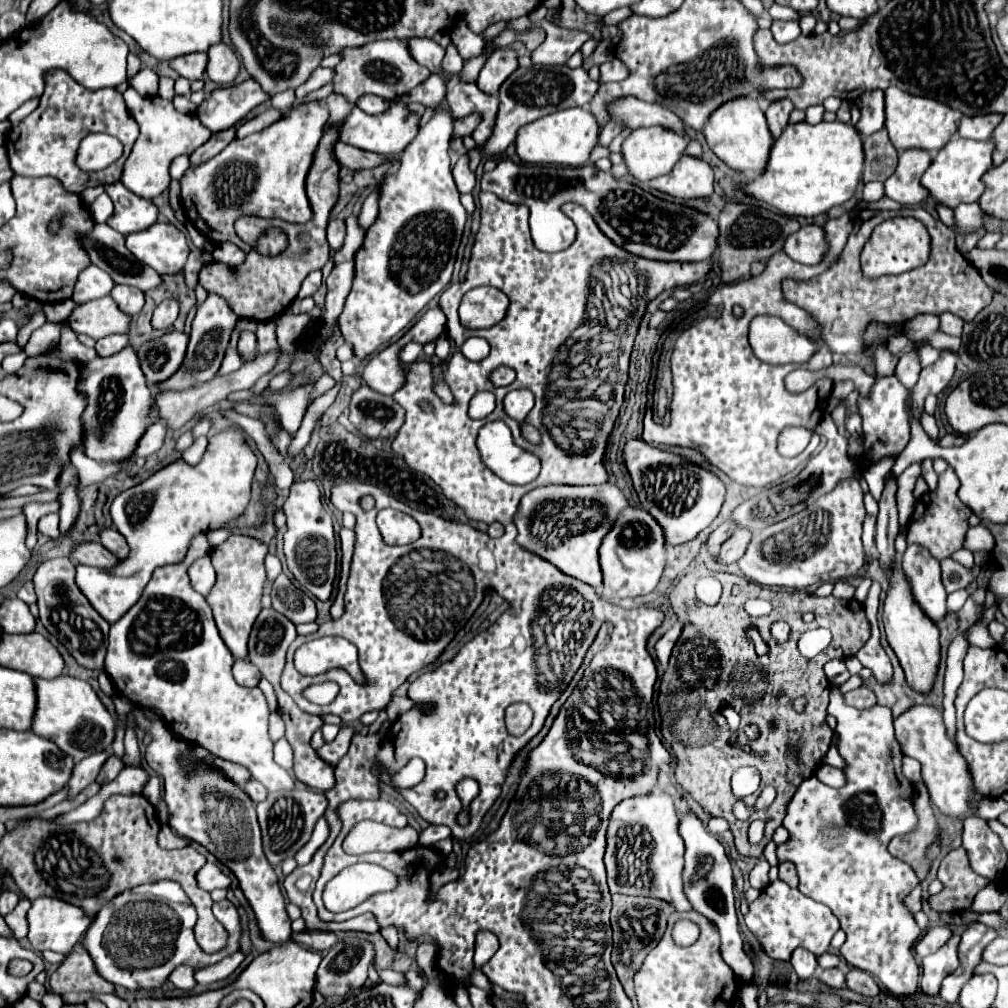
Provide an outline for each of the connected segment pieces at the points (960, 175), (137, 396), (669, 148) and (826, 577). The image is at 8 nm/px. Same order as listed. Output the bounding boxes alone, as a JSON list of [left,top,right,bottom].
[[921,137,993,209],[77,345,159,463],[623,125,691,181],[737,479,865,589]]

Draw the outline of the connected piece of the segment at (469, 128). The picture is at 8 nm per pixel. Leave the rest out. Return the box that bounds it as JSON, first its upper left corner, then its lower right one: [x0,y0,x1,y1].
[451,113,481,139]

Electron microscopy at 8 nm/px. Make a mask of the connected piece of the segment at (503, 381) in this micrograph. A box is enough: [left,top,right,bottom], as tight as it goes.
[489,367,515,387]

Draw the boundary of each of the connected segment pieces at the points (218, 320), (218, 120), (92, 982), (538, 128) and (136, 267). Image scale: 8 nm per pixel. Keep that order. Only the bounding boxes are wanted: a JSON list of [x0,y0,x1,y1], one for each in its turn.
[[159,293,237,391],[197,79,269,133],[51,945,113,995],[517,107,599,167],[85,225,163,291]]

